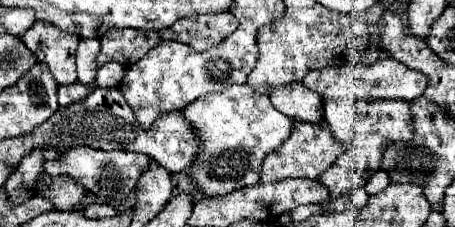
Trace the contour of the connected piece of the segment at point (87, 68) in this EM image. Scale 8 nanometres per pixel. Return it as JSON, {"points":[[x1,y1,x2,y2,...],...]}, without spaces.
{"points":[[84,38,76,50,76,66,78,66,78,82,88,86,90,90,96,88,96,74,98,74,98,58,100,54,100,40,98,38]]}

